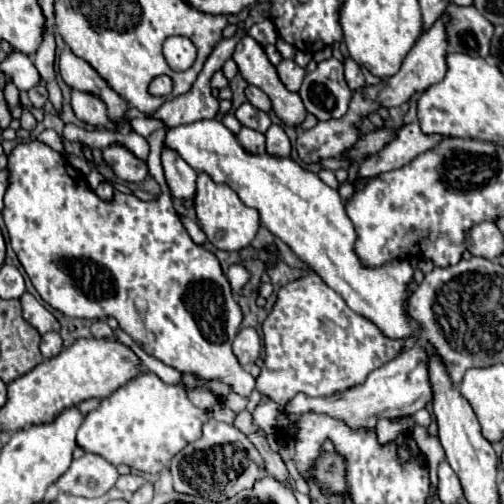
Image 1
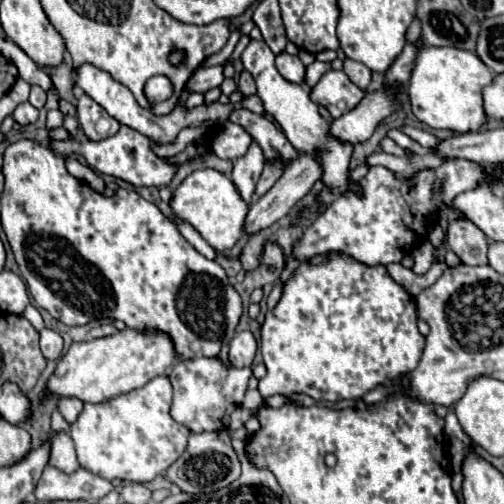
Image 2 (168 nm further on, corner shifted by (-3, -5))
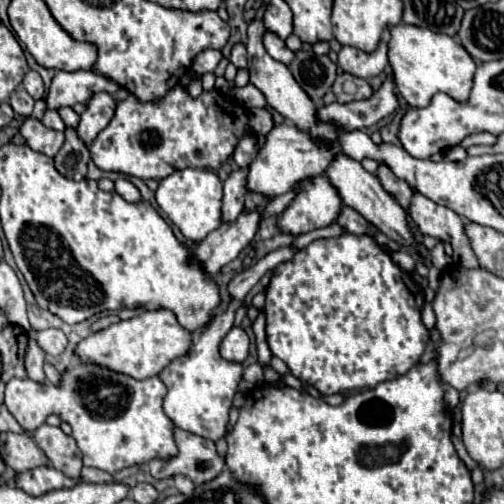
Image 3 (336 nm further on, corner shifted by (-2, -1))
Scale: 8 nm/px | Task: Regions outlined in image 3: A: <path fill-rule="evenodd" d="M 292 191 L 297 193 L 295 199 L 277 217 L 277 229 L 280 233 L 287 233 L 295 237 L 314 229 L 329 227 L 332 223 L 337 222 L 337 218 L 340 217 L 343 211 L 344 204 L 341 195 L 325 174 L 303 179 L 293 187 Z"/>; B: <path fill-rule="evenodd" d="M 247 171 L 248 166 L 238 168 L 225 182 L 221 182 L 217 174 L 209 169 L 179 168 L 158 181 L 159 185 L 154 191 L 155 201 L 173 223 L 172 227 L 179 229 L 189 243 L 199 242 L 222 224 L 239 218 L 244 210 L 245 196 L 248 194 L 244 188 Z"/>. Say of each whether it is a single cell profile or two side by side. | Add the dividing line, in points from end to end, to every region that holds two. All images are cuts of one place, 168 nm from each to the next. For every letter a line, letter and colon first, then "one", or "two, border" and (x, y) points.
A: one
B: two, border (223, 182), (219, 211), (222, 223)

